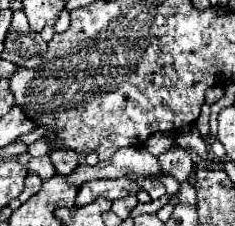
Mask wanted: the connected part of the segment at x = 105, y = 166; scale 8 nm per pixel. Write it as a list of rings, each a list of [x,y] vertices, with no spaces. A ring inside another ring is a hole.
[[[145,146],[141,148],[121,148],[117,154],[113,154],[111,160],[99,162],[97,166],[87,166],[81,164],[75,168],[71,176],[67,176],[69,182],[73,184],[83,184],[89,180],[105,178],[105,180],[117,180],[125,174],[135,174],[135,176],[161,176],[161,164],[157,156],[151,156]]]

